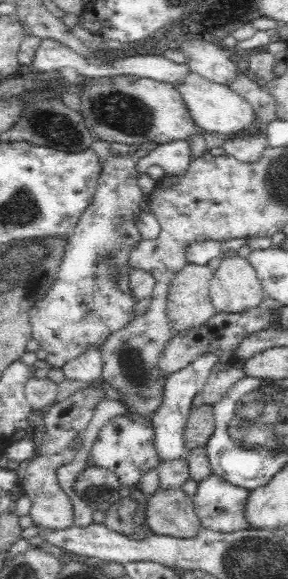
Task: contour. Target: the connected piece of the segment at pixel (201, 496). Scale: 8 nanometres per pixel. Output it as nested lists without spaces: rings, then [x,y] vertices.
[[[213,473],[199,482],[197,494],[192,498],[194,511],[202,526],[212,531],[251,529],[245,512],[249,494],[247,488],[230,484]]]

